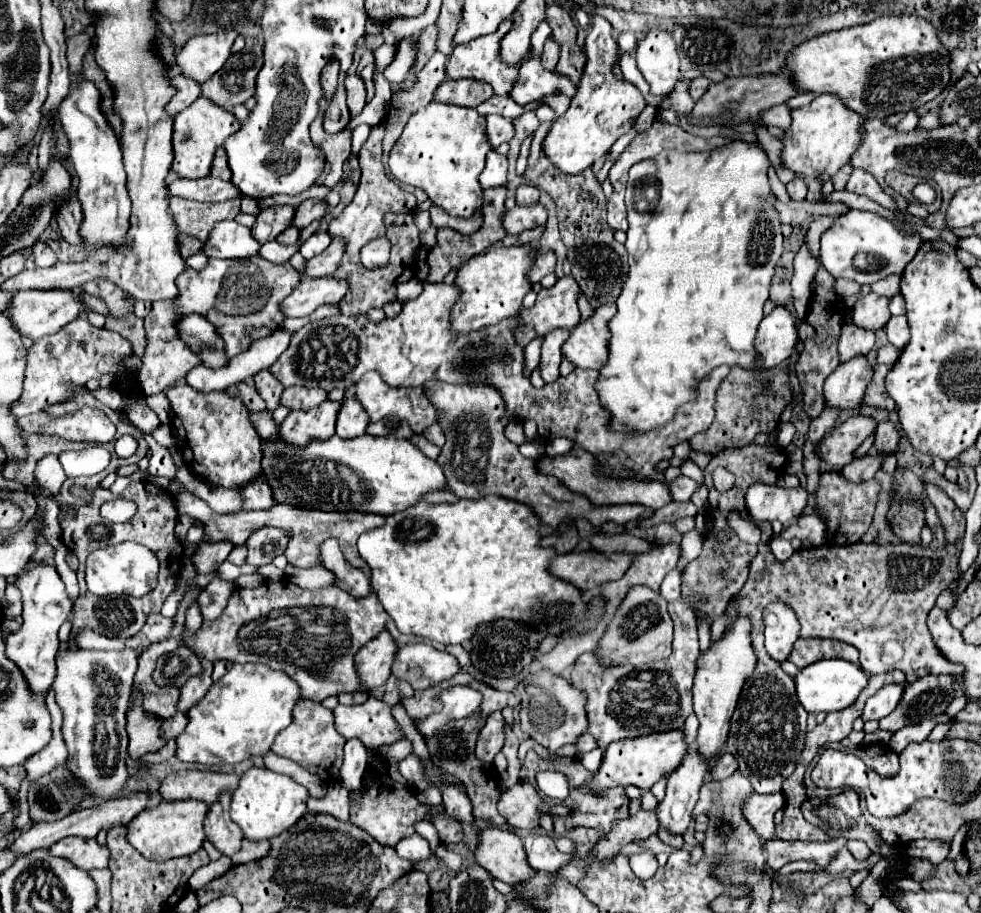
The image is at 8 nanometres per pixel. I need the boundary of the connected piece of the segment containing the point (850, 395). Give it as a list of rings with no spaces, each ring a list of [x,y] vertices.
[[[856,357],[840,365],[824,385],[826,407],[840,411],[854,411],[862,405],[866,387],[870,383],[872,367],[866,357]]]

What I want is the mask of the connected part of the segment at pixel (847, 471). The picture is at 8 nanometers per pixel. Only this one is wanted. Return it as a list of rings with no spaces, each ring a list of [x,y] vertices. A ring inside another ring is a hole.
[[[874,453],[874,455],[866,455],[866,457],[858,457],[854,463],[846,465],[840,469],[840,475],[852,483],[862,483],[862,481],[870,481],[874,479],[876,471],[880,469],[882,459],[886,457],[886,453]]]

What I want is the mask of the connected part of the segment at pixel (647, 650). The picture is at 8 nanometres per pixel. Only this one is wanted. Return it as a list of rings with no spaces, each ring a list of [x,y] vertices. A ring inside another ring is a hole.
[[[634,585],[618,605],[614,619],[608,623],[604,635],[598,641],[594,655],[604,667],[610,665],[642,665],[670,657],[672,653],[672,619],[666,611],[666,603],[654,589],[646,585]]]

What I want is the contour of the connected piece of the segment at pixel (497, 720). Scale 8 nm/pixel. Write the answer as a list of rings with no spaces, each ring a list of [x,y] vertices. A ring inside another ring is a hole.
[[[494,711],[480,731],[480,737],[478,737],[478,743],[476,743],[476,757],[478,759],[492,763],[492,759],[496,757],[496,753],[504,745],[502,727],[504,727],[504,717],[502,717],[500,711]]]

